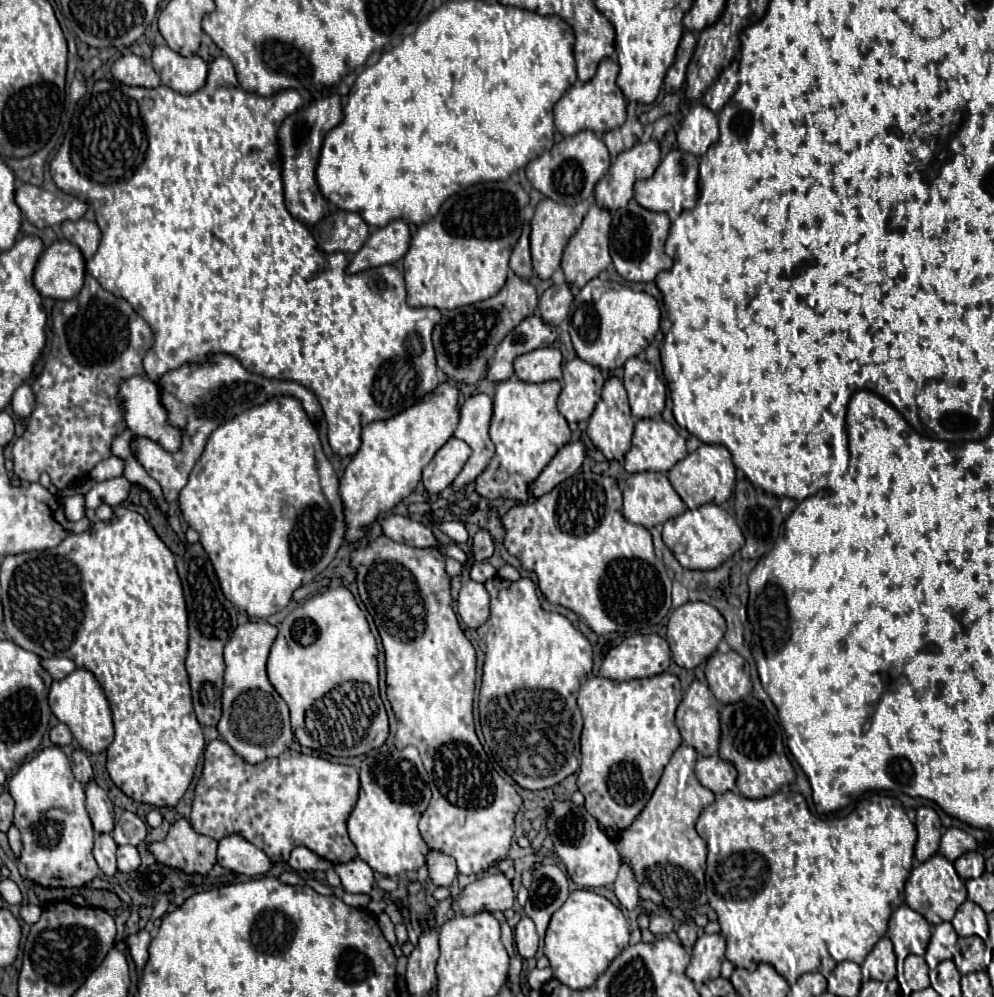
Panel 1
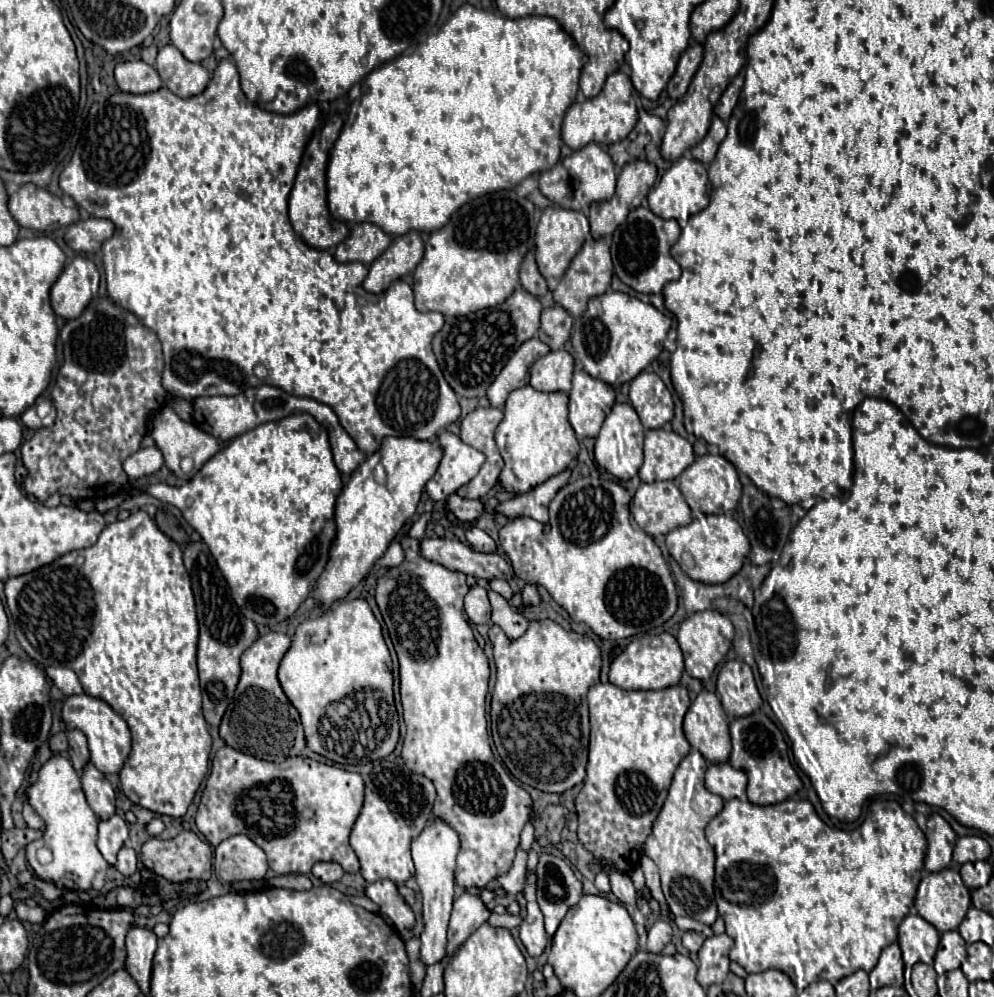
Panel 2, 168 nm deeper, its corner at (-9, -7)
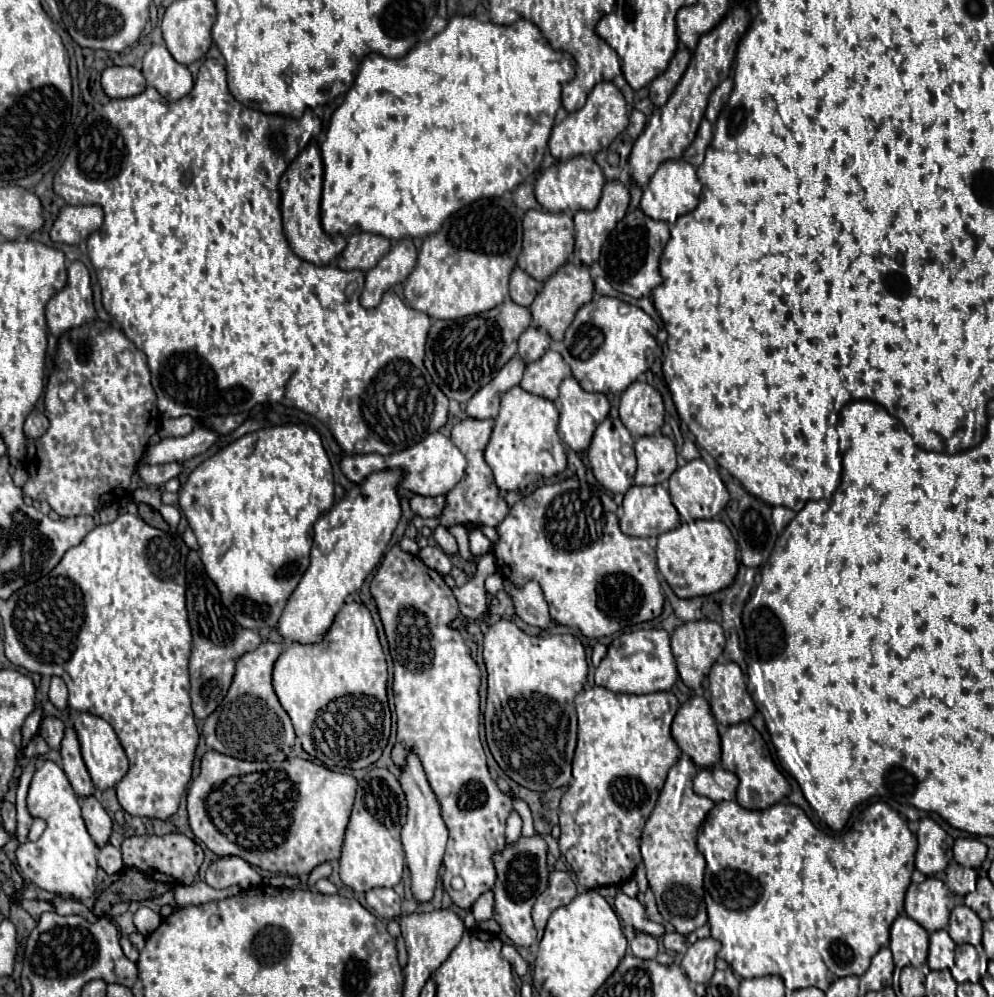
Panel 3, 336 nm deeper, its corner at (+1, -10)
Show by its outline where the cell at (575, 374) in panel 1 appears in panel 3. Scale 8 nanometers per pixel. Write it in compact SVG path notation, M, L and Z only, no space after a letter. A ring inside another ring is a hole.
M567 377L559 387L559 435L573 449L583 451L589 447L593 431L609 415L609 399L603 393L583 391L581 385Z

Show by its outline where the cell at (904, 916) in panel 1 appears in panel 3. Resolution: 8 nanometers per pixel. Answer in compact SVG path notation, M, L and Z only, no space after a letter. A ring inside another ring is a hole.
M899 915L895 919L895 923L891 925L891 951L893 951L893 961L895 961L895 969L903 969L907 965L911 967L923 967L927 961L927 947L929 947L929 933L915 923L911 917L907 915Z

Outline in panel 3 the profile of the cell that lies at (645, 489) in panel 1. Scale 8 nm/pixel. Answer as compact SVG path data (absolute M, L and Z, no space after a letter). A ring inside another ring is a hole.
M633 485L623 499L621 531L633 537L657 537L681 525L677 509L673 509L669 491L663 485Z

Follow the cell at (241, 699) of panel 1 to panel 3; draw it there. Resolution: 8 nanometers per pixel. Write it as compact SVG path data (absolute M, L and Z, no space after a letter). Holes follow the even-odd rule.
M267 641L261 643L255 651L245 653L237 661L237 671L229 693L225 695L213 717L203 725L203 735L211 749L245 761L283 761L293 751L295 731L291 719L271 687L273 663L281 655L281 651L283 645Z

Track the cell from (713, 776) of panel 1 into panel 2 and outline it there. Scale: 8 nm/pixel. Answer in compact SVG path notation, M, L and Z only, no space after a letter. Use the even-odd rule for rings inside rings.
M711 764L705 774L705 786L713 794L719 794L723 800L745 798L747 774L743 770L735 770L731 764Z

